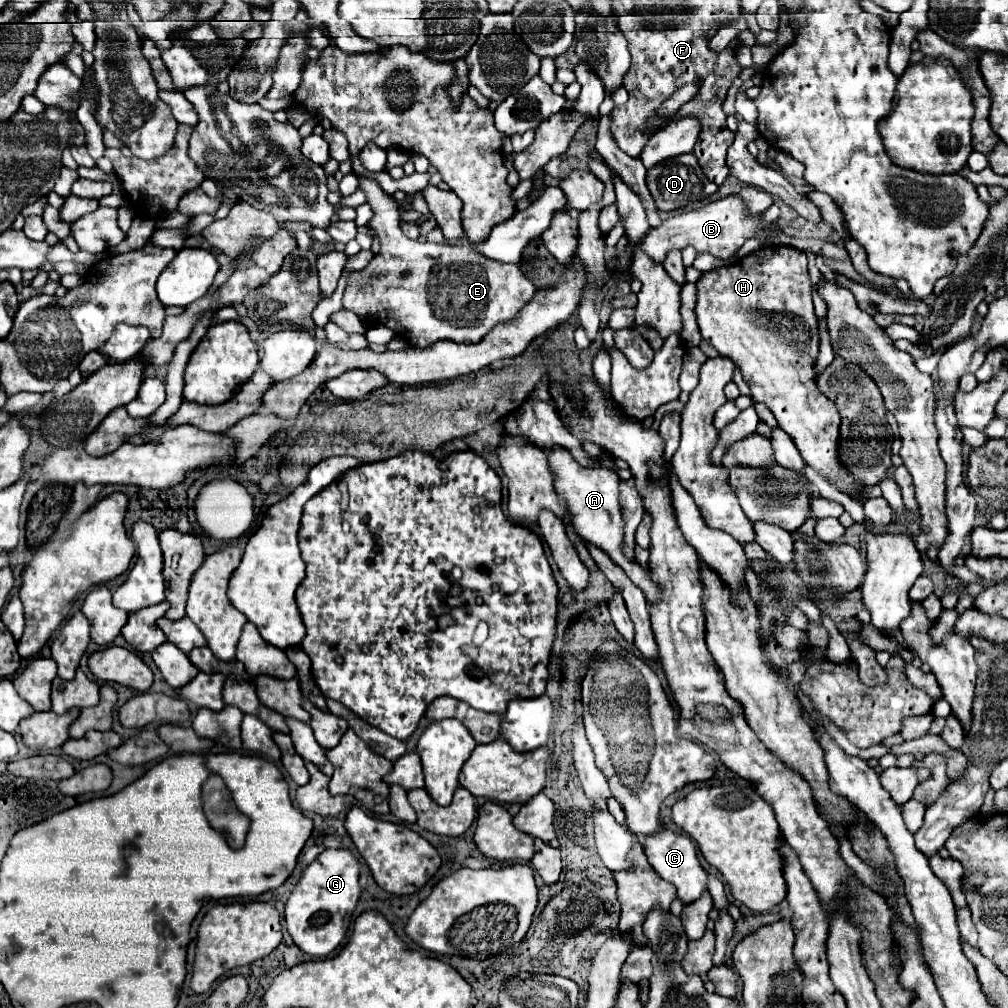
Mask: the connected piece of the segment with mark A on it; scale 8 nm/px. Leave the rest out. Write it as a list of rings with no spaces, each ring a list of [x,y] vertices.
[[[554,446],[550,448],[550,456],[548,456],[548,464],[550,470],[554,474],[554,486],[560,498],[566,500],[568,506],[568,514],[570,514],[570,522],[574,526],[574,530],[582,536],[582,540],[596,544],[598,548],[602,548],[626,574],[628,578],[642,588],[642,592],[646,594],[648,602],[654,602],[660,596],[660,588],[658,584],[652,584],[650,580],[650,570],[642,568],[640,564],[628,560],[622,552],[622,536],[624,536],[624,526],[622,526],[622,512],[620,512],[620,504],[618,504],[618,484],[620,478],[614,470],[604,468],[602,464],[594,464],[594,468],[582,468],[572,456],[570,452],[566,452],[566,448]]]

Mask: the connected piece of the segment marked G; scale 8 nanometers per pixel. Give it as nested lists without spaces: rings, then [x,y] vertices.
[[[324,850],[302,874],[298,884],[294,886],[286,910],[284,920],[288,934],[294,944],[314,958],[328,958],[344,940],[352,912],[358,904],[358,862],[350,850]]]

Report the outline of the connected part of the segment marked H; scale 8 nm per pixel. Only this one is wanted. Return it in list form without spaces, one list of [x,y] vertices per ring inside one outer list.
[[[764,246],[748,256],[738,258],[732,266],[722,266],[704,272],[698,282],[698,304],[696,316],[702,338],[712,342],[722,356],[728,356],[744,374],[750,386],[752,398],[764,402],[776,416],[778,426],[788,432],[800,450],[808,466],[812,466],[826,482],[836,486],[840,492],[864,492],[856,478],[846,470],[838,458],[838,430],[840,414],[832,400],[828,400],[816,384],[816,360],[818,360],[818,318],[814,316],[812,290],[808,280],[808,258],[804,252],[790,246]]]

